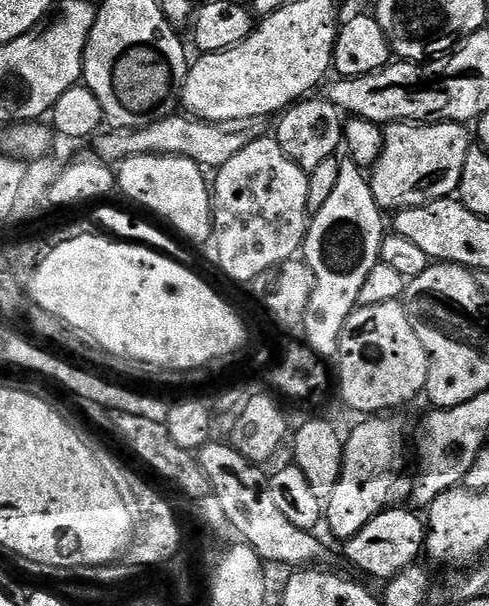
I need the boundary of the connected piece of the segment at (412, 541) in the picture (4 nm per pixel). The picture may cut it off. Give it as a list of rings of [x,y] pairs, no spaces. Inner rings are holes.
[[[395,506],[381,512],[376,518],[364,526],[352,537],[345,541],[346,556],[363,572],[366,576],[371,576],[374,580],[388,582],[394,576],[399,576],[405,568],[411,567],[414,560],[424,552],[426,542],[427,525],[414,512],[409,512],[406,506]]]

